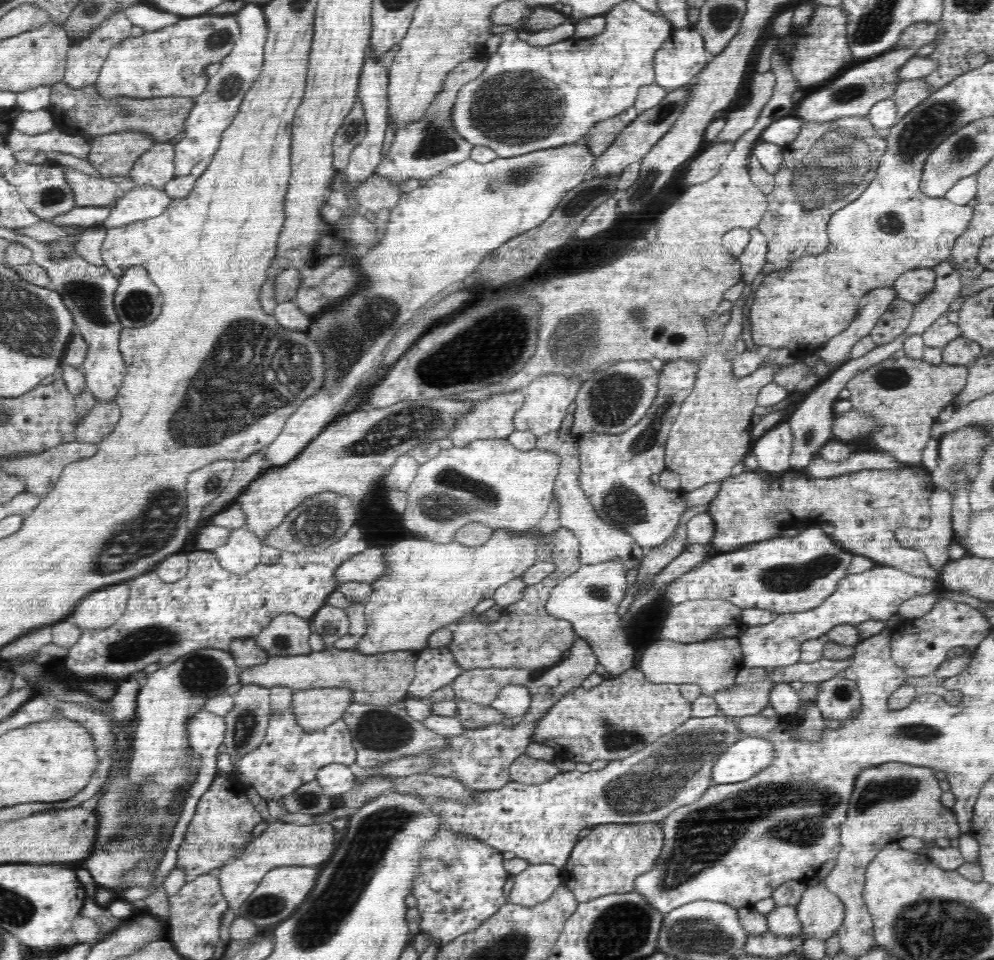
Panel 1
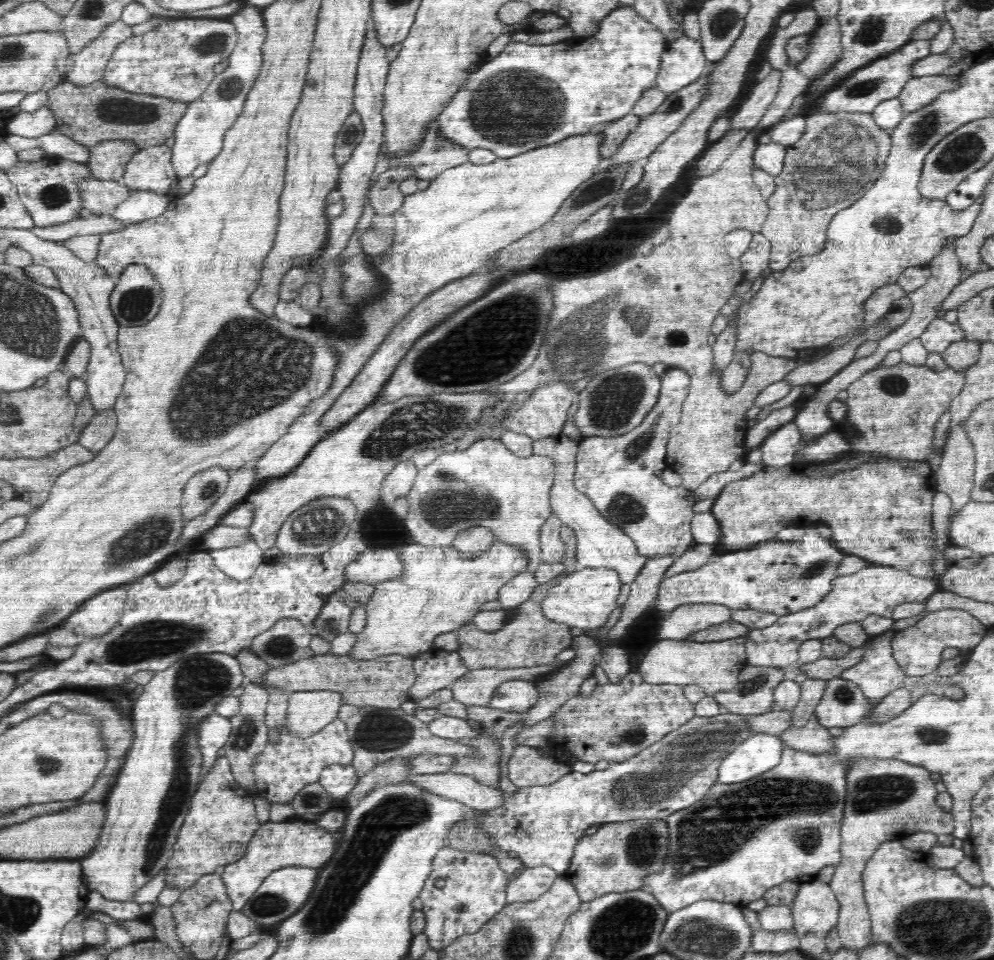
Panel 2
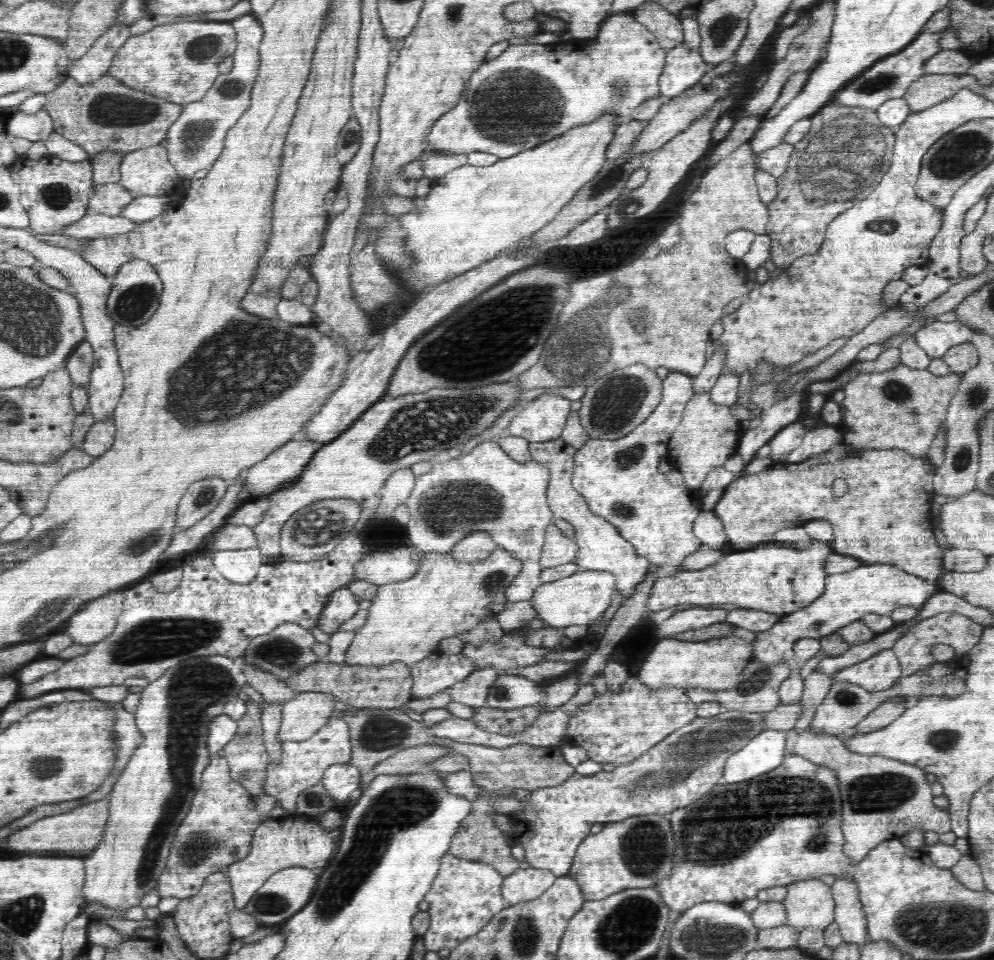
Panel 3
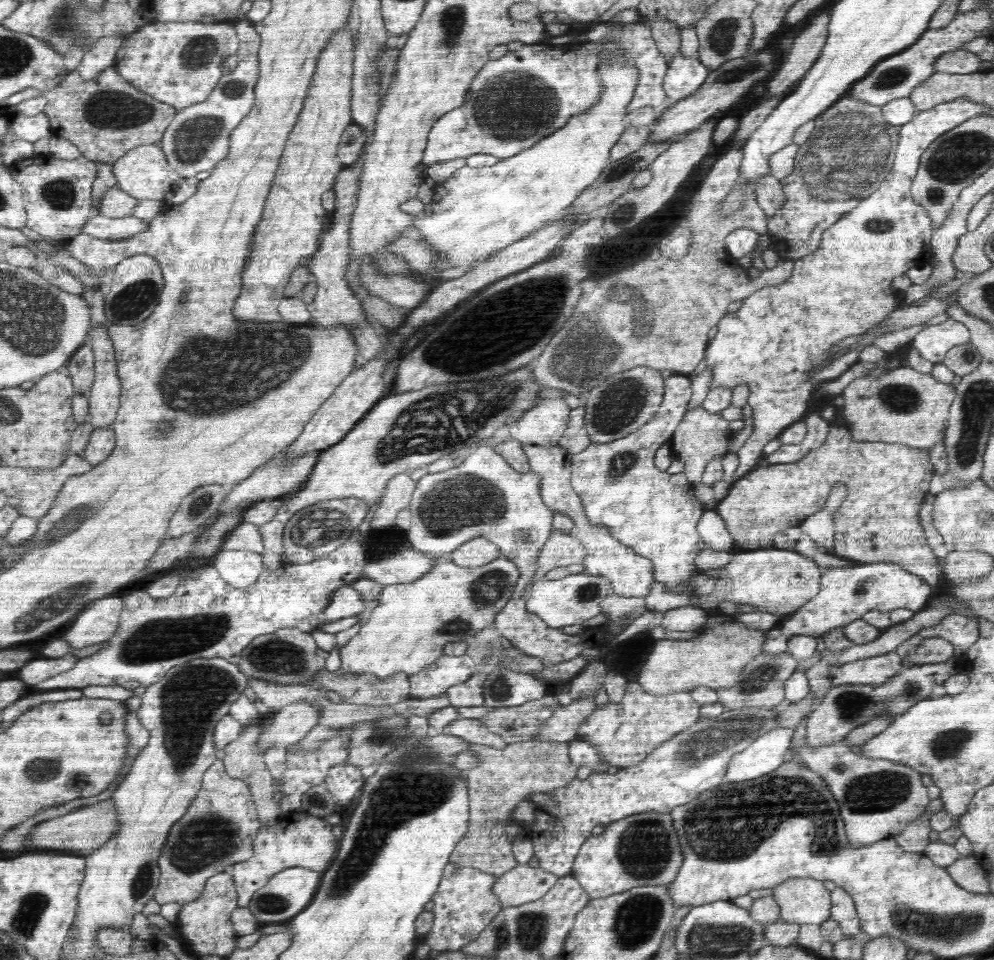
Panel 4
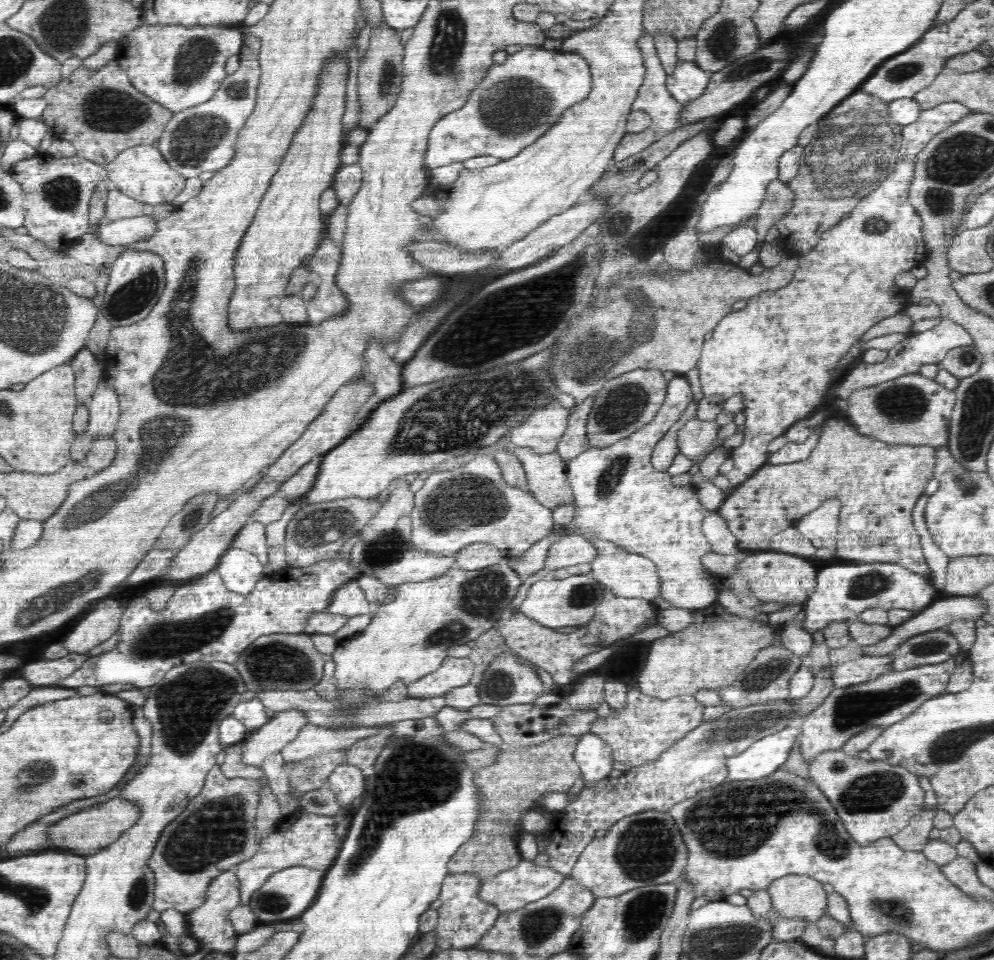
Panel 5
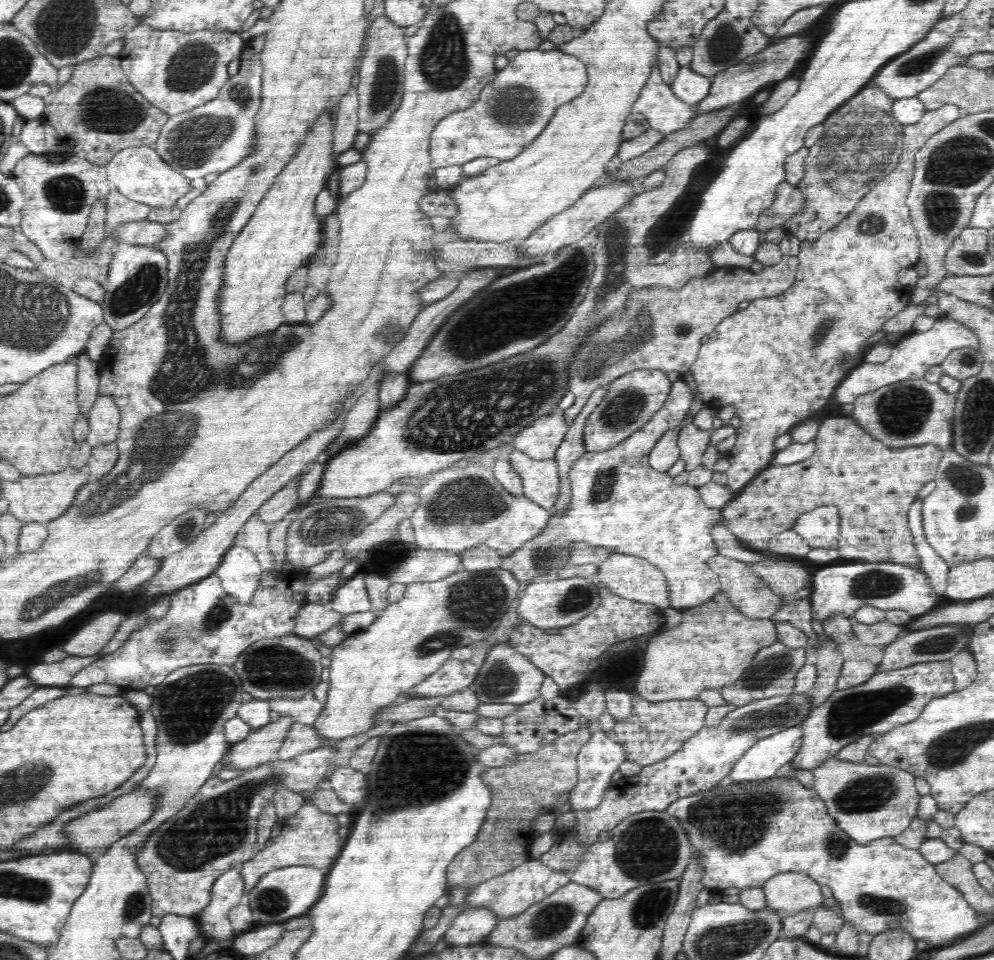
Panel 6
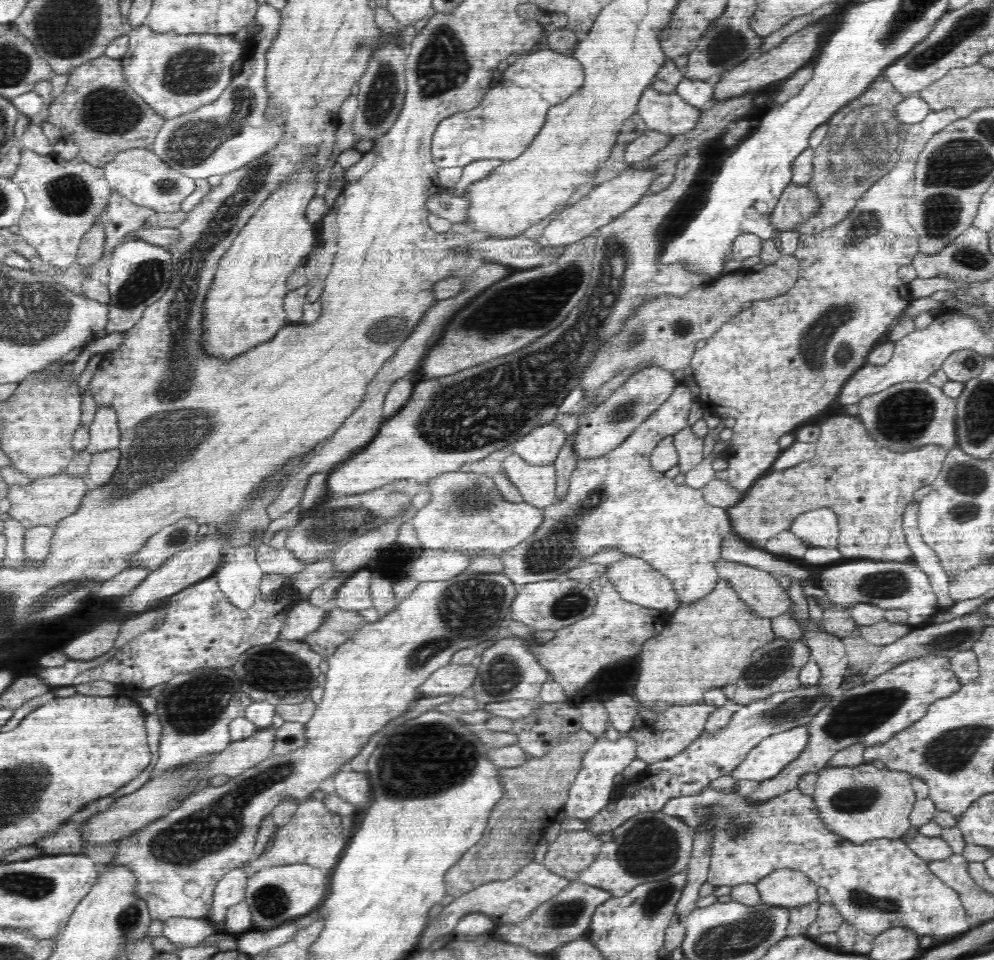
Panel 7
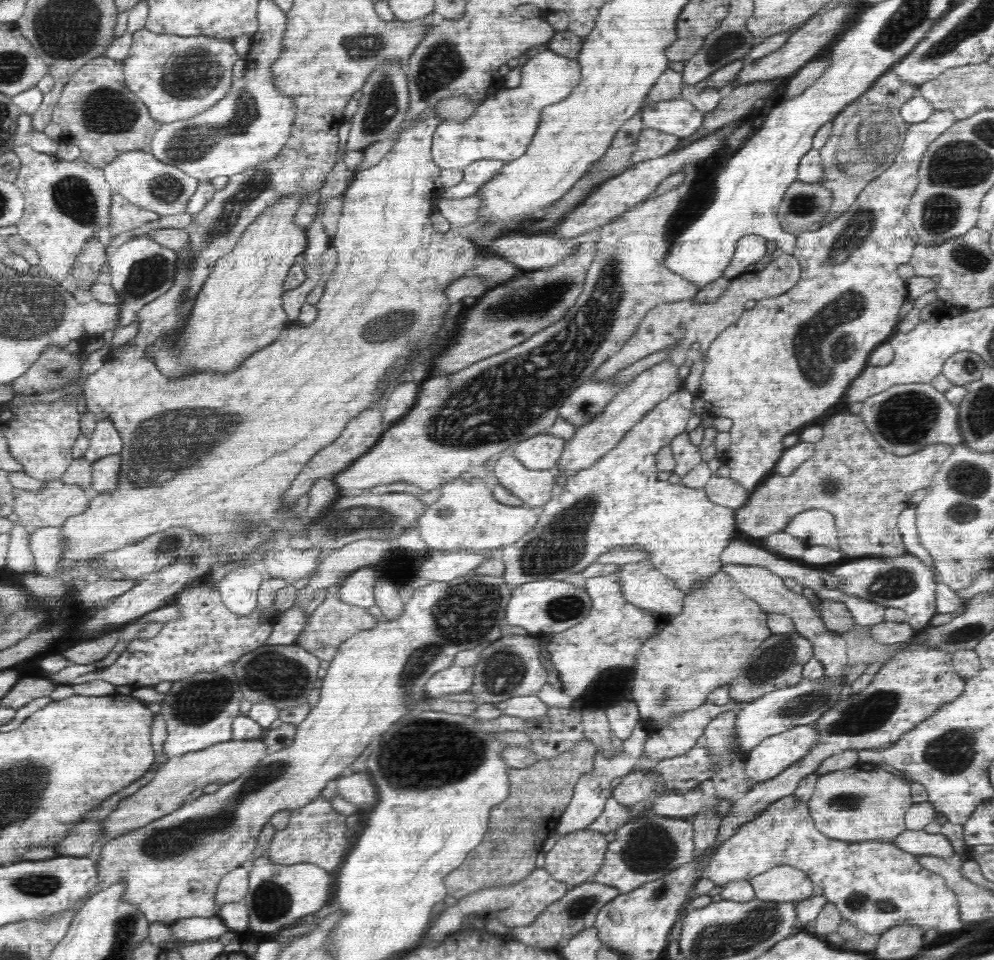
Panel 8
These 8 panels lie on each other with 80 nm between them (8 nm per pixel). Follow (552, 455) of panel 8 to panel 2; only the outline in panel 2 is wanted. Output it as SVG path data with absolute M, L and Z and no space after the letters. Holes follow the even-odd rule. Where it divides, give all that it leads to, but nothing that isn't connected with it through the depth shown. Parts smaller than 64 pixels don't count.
M558 380L536 388L522 407L506 421L509 431L526 434L533 442L561 434L570 419L569 409L579 400L578 394L572 388L572 383Z

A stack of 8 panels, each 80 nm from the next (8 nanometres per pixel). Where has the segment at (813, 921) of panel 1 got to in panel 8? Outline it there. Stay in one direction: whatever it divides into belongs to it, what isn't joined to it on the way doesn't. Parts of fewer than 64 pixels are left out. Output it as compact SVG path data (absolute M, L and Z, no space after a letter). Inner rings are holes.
M774 866L749 880L756 899L764 902L802 902L812 898L814 883L793 866Z

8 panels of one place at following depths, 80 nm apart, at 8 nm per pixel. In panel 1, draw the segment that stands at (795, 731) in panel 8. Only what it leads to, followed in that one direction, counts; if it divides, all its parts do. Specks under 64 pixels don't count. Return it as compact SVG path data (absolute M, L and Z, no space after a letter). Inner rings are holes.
M743 737L724 752L712 768L716 784L732 784L752 778L774 761L774 745L762 737Z

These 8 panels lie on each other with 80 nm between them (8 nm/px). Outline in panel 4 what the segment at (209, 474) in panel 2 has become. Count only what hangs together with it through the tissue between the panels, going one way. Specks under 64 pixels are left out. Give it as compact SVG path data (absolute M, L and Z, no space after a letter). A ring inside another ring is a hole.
M218 484L196 488L196 492L184 498L184 502L180 504L176 516L170 520L170 526L163 540L178 538L198 530L206 520L210 519L210 516L218 512L225 496L226 490Z

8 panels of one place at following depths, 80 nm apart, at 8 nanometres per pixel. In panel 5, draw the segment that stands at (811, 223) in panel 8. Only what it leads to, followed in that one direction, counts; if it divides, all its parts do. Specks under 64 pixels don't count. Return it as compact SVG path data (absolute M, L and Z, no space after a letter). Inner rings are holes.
M779 178L772 180L766 188L766 198L762 202L757 215L755 216L755 223L753 224L756 230L756 239L758 244L756 248L760 251L762 245L766 242L764 237L766 232L778 221L784 218L786 212L790 212L792 204L794 204L796 193L788 187L787 183L782 182Z

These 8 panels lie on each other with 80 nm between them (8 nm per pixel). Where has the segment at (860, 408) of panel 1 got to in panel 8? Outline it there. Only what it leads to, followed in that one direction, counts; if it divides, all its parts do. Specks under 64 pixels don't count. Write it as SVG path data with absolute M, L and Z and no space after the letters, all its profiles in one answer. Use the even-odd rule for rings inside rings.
M931 383L894 384L880 394L863 400L861 416L873 434L876 443L885 451L896 456L908 456L932 444L950 444L953 448L963 443L959 428L959 408L954 407L945 393L936 390Z

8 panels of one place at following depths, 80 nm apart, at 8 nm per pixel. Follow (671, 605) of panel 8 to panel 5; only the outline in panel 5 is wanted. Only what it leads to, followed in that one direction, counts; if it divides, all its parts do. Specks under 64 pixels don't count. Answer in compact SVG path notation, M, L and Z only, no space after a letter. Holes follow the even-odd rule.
M586 538L586 540L598 549L598 556L590 562L591 573L593 578L600 582L606 590L624 598L643 598L649 601L658 598L662 590L661 581L656 565L649 558L625 551L609 540L593 540L593 538Z

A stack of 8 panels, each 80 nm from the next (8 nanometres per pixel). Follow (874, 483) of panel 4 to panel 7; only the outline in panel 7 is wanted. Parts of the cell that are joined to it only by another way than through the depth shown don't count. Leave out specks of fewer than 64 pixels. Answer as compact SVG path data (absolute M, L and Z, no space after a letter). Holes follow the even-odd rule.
M845 415L845 416L832 416L828 418L826 422L820 424L820 438L815 443L816 451L814 458L811 461L800 462L792 468L786 468L786 470L769 470L764 476L758 478L757 482L745 492L744 498L727 509L728 519L730 519L730 525L732 525L732 530L734 533L739 535L739 538L743 542L750 542L752 547L764 548L768 539L772 536L778 534L779 532L788 530L790 524L796 520L798 514L802 512L808 512L808 510L814 510L818 508L830 507L836 514L838 514L838 522L840 522L840 528L850 528L850 538L838 538L838 550L844 554L843 558L872 558L872 560L879 561L898 561L902 562L905 560L912 560L913 554L911 548L906 544L906 538L904 538L904 532L902 532L902 514L906 510L906 506L910 502L914 502L915 493L923 488L924 486L931 485L937 474L941 471L943 462L947 455L947 449L938 445L927 445L918 449L910 450L906 453L894 453L882 447L880 444L876 443L864 424L857 418L857 416Z

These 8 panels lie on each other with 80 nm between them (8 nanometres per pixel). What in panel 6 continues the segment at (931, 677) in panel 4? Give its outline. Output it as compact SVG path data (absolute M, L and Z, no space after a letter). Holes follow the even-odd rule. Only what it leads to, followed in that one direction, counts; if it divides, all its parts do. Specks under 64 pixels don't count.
M950 660L924 661L923 663L908 665L906 668L874 673L866 682L858 684L858 686L836 690L826 702L814 708L808 714L808 718L802 722L801 727L804 733L802 746L790 762L790 770L782 774L781 778L795 778L794 770L812 771L814 768L818 768L826 760L831 760L830 758L837 756L837 752L841 748L856 742L862 736L873 736L876 739L886 732L890 732L892 728L900 726L900 724L908 724L908 722L916 720L930 700L954 691L956 691L956 687L954 687Z

